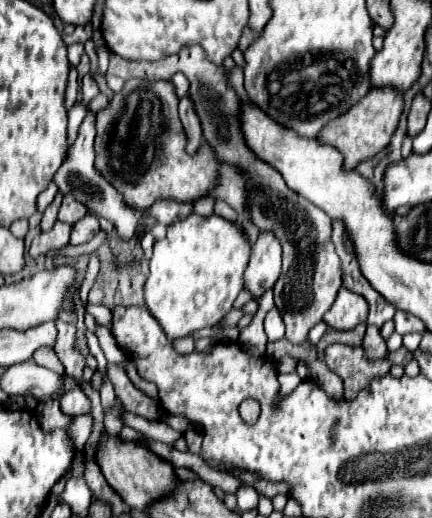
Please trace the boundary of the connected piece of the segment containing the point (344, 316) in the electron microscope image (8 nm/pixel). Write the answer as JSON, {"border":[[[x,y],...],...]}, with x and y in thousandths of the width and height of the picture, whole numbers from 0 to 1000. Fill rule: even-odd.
{"border":[[[787,556],[778,583],[750,606],[750,622],[773,637],[810,637],[852,614],[852,583],[843,571]]]}

